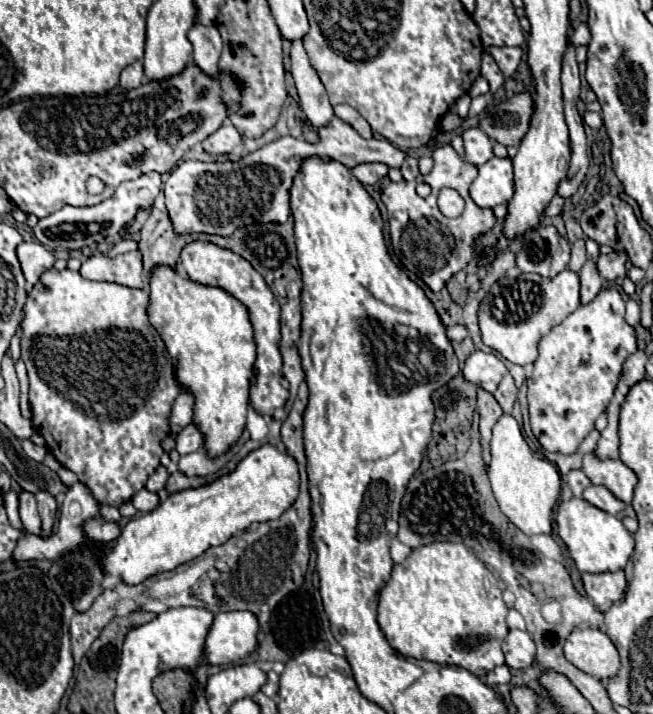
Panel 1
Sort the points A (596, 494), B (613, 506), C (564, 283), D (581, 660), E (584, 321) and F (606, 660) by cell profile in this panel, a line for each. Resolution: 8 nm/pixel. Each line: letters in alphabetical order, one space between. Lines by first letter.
A B
C
D F
E

